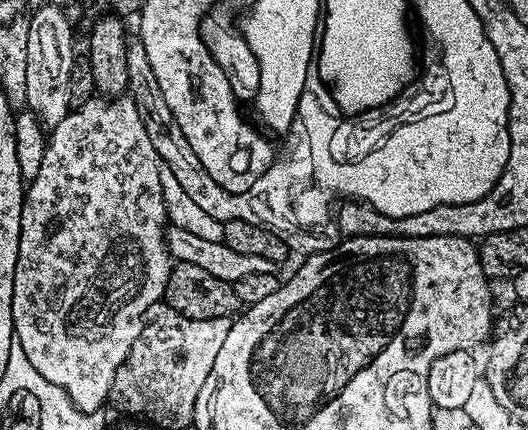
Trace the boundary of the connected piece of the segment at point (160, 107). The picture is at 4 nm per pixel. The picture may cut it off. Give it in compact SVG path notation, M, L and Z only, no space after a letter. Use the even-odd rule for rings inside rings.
M131 35L126 38L126 42L125 68L129 70L127 93L145 123L145 131L149 135L149 140L153 142L153 151L157 151L161 164L169 167L169 171L173 171L175 178L181 182L181 188L189 194L189 199L193 199L193 203L197 203L197 207L203 208L207 214L219 217L221 213L218 209L221 196L219 184L213 180L213 175L209 175L209 171L205 171L205 167L199 165L197 155L193 155L193 147L189 147L189 139L185 139L181 127L173 119L169 103L165 103L165 95L161 95L157 75L153 75L149 55L145 55L143 40L138 35Z

